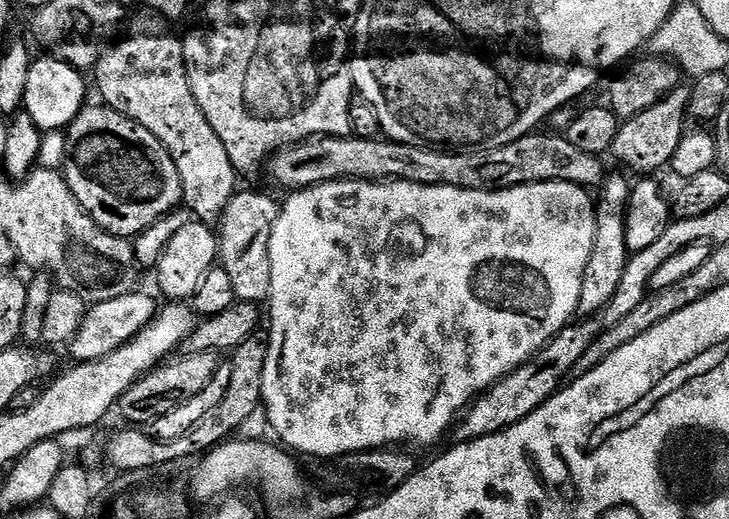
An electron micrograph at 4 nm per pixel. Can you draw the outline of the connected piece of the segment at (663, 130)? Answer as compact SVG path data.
M683 87L675 88L658 106L650 106L650 110L642 110L634 118L623 121L618 130L618 138L614 138L611 159L625 164L636 174L656 174L667 169L674 158L674 150L678 150L678 142L682 142L686 131L686 92Z

